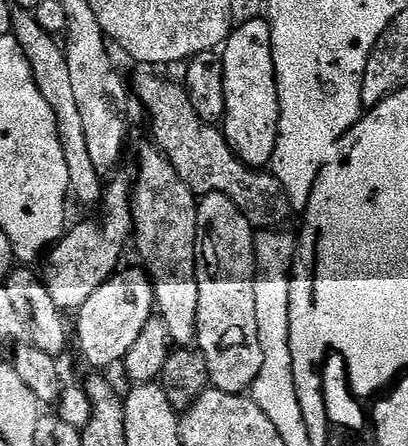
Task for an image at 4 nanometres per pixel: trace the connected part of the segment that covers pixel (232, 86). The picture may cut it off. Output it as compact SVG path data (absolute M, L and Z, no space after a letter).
M251 17L246 21L243 21L240 25L237 25L233 32L229 35L224 44L224 51L222 54L222 66L224 68L224 96L225 96L225 108L222 119L222 131L228 138L228 144L232 148L232 152L248 167L260 170L267 167L272 160L274 146L277 145L277 130L280 128L280 103L277 98L277 82L276 71L274 70L274 64L271 63L270 58L264 58L271 52L268 48L252 48L252 40L264 40L269 42L269 38L252 38L252 28L256 28L258 34L264 34L260 32L262 26L256 26L261 24L261 21L256 17Z

